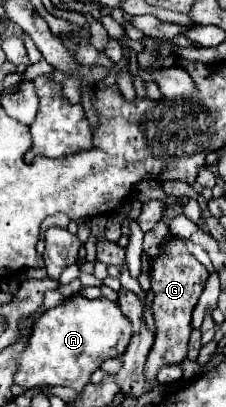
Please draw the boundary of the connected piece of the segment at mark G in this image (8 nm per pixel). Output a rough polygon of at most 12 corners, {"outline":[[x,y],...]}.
{"outline":[[186,240],[152,260],[156,340],[146,380],[182,364],[192,312],[208,280]]}

